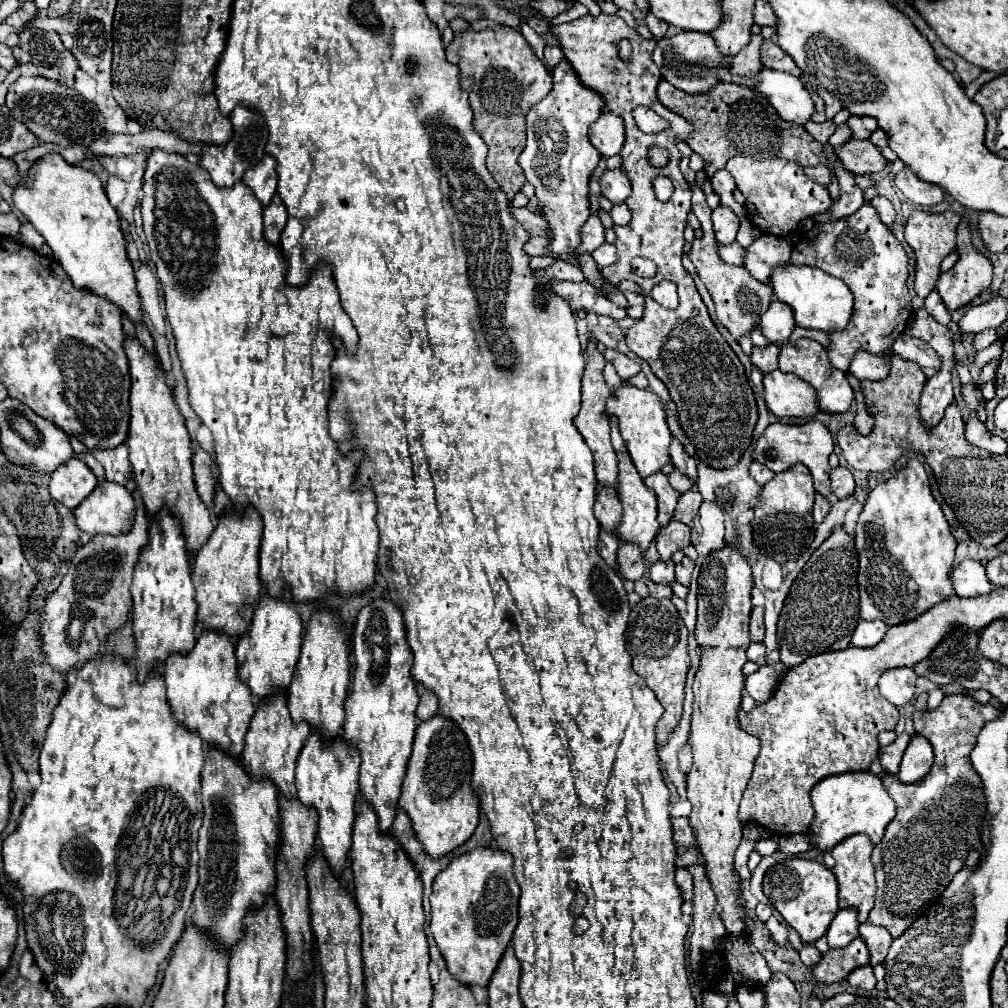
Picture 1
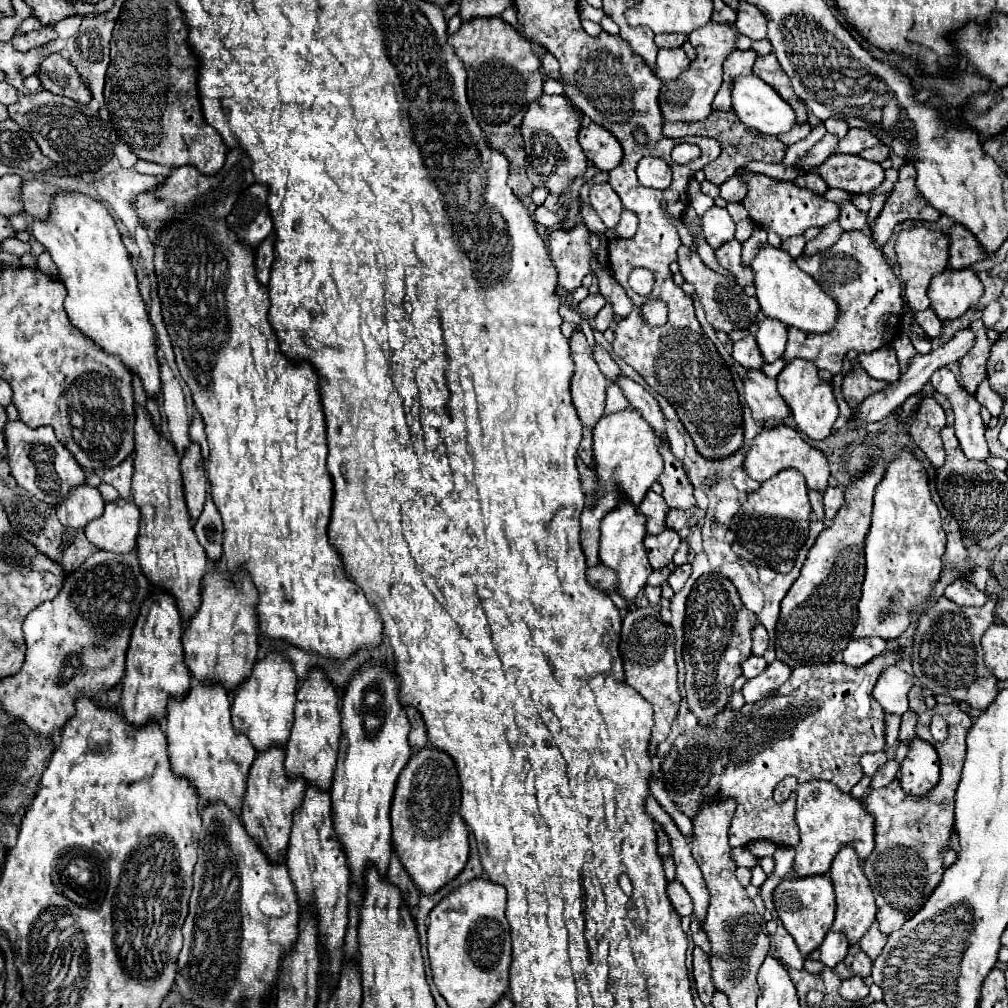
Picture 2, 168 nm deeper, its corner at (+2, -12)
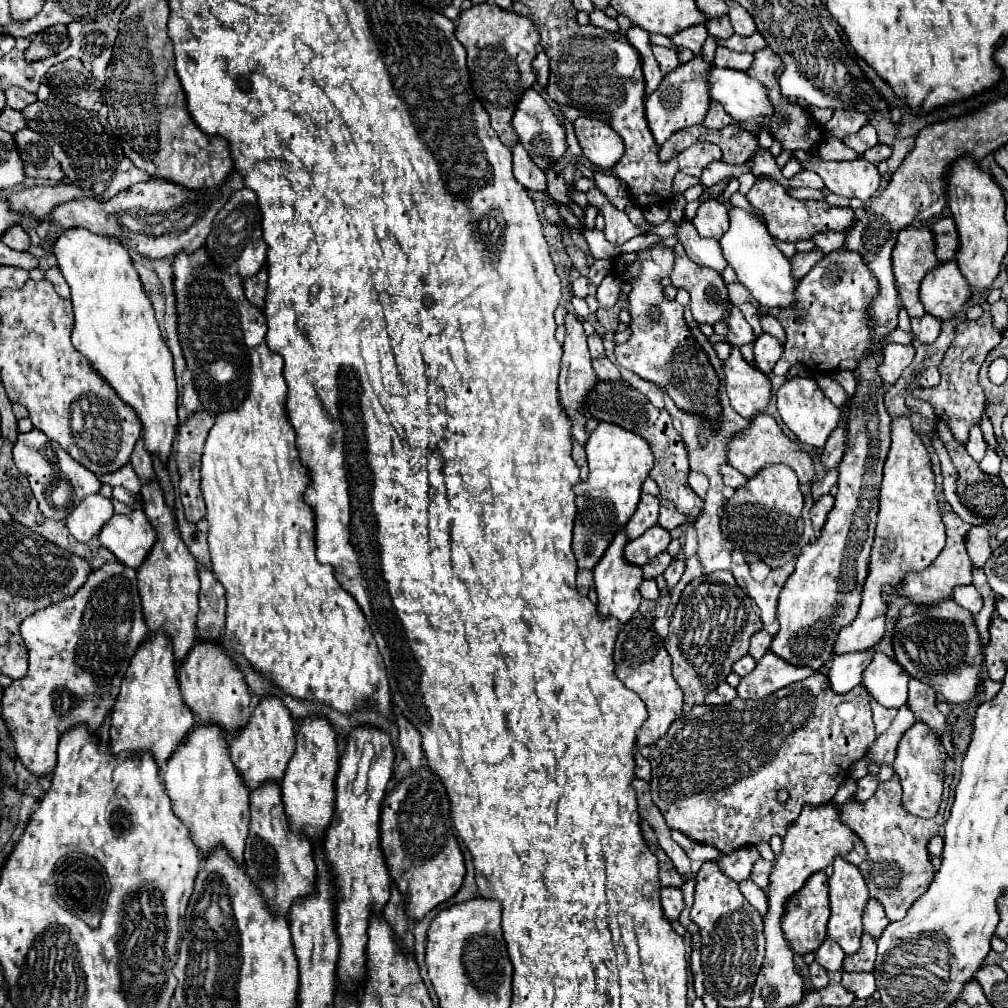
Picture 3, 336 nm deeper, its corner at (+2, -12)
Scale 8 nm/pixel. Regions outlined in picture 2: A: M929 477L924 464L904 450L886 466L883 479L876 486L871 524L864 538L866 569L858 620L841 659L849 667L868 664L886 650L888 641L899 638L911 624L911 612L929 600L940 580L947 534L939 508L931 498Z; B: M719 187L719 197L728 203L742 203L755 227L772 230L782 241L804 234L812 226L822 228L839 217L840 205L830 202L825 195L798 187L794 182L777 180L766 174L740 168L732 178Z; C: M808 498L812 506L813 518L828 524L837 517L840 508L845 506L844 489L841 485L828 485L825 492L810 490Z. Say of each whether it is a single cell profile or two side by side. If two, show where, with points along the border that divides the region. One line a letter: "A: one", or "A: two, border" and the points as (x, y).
A: two, border (852, 639), (878, 635), (888, 640)
B: two, border (736, 174), (743, 182), (746, 190), (741, 200), (742, 202)
C: two, border (824, 492), (824, 515), (822, 520)

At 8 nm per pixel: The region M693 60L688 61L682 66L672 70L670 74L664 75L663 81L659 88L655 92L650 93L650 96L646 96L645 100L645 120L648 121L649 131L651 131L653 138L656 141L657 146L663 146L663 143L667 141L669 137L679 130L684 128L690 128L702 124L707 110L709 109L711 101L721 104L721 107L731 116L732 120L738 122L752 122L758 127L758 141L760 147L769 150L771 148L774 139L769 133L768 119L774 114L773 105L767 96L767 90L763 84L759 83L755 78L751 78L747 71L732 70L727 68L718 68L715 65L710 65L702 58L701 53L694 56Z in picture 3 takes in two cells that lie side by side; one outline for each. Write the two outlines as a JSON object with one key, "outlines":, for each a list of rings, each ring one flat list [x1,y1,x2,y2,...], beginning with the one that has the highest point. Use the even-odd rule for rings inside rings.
{"outlines":[[[701,53,694,57,690,62,688,61,682,66,679,65,670,74,664,75,659,88,650,93,650,96,646,96,645,120,648,121,649,131,651,131,659,147,663,146,663,143,674,132,702,124,709,109,712,100,709,96,709,85,707,85,706,76,711,70,711,65,705,62]],[[711,65,706,80,707,85,709,85,710,99,721,104,721,107,731,116,732,120,754,123,758,127,760,147,769,150,774,139,769,133,767,121,774,114,774,109,763,84,759,83,755,78,751,78,747,71,718,68,715,65]]]}

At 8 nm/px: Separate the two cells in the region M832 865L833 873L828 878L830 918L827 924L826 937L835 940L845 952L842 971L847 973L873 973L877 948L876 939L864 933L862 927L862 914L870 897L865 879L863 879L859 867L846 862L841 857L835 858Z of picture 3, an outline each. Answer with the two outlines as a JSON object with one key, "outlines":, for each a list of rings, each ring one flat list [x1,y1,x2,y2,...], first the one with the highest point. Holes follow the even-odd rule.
{"outlines":[[[841,857,833,861,833,873,828,878,830,918,827,924,826,937,831,938,841,946,845,955,856,954,860,950,860,938,864,930,862,927,862,914,867,900,869,900,869,890,865,884,865,879,859,871,859,867,846,862]],[[863,933,860,938,860,950,856,954,845,955,842,971,847,973,873,973,876,948,875,937]]]}

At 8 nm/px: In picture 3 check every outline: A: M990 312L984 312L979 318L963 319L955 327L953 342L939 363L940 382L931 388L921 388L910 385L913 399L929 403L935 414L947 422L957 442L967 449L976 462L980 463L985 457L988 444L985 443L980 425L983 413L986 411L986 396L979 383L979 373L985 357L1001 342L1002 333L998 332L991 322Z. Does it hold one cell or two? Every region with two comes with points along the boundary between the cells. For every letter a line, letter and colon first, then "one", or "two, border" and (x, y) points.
A: two, border (979, 425), (975, 424), (969, 430), (965, 446)

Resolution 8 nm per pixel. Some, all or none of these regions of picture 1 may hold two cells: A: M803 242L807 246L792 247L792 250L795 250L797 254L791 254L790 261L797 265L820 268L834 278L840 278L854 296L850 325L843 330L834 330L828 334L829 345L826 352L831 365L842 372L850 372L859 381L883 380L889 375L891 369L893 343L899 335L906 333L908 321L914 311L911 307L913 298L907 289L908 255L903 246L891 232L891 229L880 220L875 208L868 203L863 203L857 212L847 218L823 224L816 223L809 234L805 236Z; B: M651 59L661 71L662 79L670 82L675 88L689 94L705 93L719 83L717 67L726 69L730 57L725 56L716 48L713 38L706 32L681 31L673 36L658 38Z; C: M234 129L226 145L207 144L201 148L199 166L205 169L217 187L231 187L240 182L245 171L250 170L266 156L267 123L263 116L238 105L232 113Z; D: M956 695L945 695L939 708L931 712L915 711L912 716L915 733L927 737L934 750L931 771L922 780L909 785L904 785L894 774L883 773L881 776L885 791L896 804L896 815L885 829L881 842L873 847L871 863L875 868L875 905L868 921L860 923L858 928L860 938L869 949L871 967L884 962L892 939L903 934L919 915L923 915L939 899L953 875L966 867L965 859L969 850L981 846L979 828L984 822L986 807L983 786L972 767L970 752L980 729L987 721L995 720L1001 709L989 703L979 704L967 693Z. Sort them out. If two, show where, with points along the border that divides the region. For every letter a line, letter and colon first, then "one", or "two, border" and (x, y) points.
A: two, border (890, 354), (877, 354), (866, 349), (859, 350), (850, 360), (848, 371)
B: one
C: one
D: two, border (868, 922), (882, 925), (892, 938)

